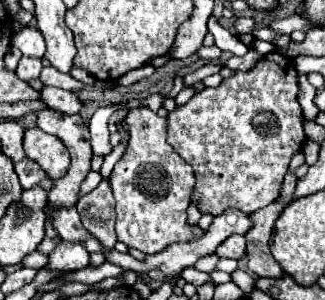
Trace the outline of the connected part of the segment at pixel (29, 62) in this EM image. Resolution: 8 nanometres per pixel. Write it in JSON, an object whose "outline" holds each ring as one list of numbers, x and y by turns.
{"outline":[[22,57,20,63,18,63,18,69,16,69,16,75,18,79,22,81,32,81,32,79,38,79,40,75,40,69,42,69,42,63,40,59,30,59,30,57]]}

